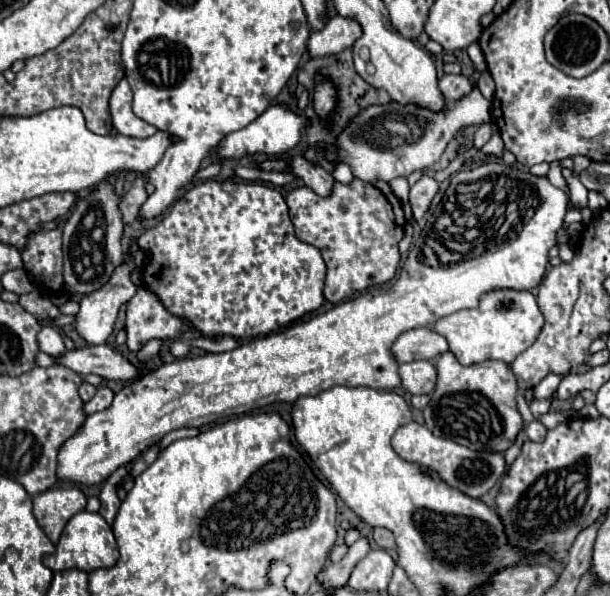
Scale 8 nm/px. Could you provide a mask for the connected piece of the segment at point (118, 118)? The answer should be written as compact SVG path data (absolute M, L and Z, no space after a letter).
M122 79L116 89L112 91L110 97L110 115L112 115L112 125L118 133L126 137L136 137L144 139L156 133L156 127L144 123L132 113L132 89L126 79Z

